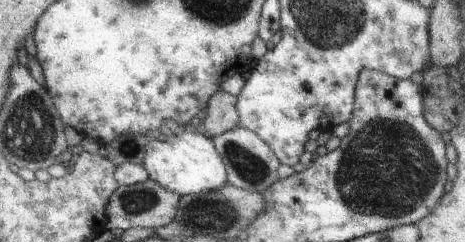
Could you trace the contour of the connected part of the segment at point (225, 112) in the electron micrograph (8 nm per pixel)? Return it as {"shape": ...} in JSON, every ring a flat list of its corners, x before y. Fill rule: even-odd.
{"shape":[[221,90,211,96,206,107,207,117,203,122,207,131,204,136,213,139,223,132,240,127,236,103,237,97]]}

